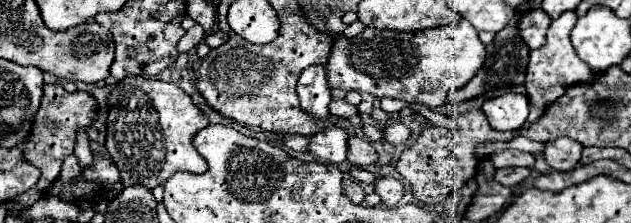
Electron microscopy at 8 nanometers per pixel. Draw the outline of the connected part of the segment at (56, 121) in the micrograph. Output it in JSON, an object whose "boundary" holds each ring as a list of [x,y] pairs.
{"boundary":[[[44,85],[44,97],[42,97],[38,115],[34,119],[34,131],[30,133],[30,139],[24,143],[24,157],[28,159],[28,163],[38,165],[38,169],[42,169],[42,175],[30,191],[26,191],[16,199],[18,203],[32,205],[34,201],[38,201],[48,193],[52,181],[60,175],[62,161],[74,151],[76,129],[78,127],[86,129],[92,123],[94,109],[96,109],[96,101],[90,93],[84,93],[84,91],[66,93],[62,85]]]}

